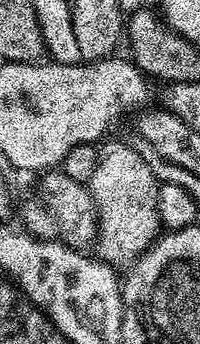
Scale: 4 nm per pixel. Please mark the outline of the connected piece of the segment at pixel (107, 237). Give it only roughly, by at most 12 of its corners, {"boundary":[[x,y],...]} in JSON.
{"boundary":[[101,143],[88,189],[97,257],[133,263],[160,234],[160,182]]}

